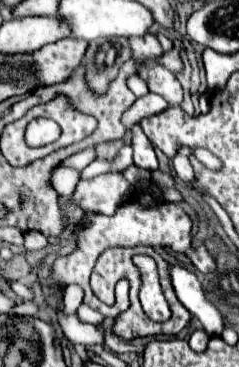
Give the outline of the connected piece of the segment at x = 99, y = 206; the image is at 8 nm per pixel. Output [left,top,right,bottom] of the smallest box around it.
[68,174,132,214]

